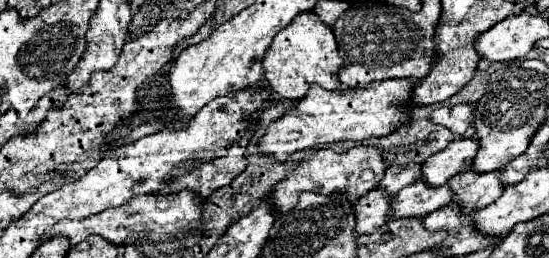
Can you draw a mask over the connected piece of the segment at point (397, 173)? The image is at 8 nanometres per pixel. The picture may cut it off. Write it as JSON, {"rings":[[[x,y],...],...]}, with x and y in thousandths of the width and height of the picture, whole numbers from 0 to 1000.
{"rings":[[[709,643],[687,729],[694,729],[709,760],[719,760],[730,729],[756,705],[763,674],[767,674],[767,643],[741,643],[741,659],[734,659],[730,643]]]}

